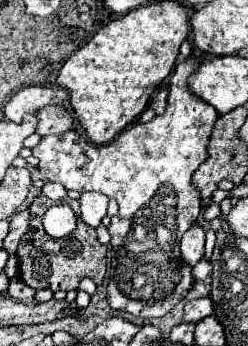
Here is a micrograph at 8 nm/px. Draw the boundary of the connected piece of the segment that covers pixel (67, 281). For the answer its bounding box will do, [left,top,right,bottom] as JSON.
[17,195,107,291]

